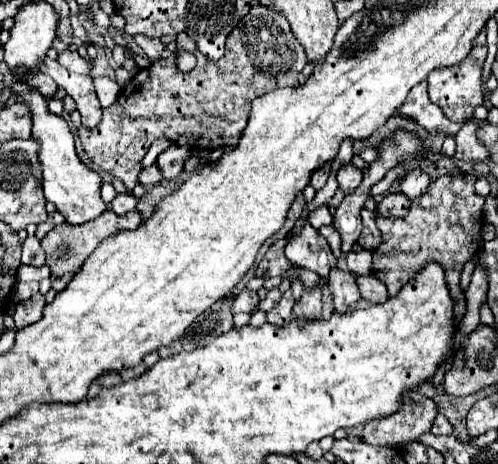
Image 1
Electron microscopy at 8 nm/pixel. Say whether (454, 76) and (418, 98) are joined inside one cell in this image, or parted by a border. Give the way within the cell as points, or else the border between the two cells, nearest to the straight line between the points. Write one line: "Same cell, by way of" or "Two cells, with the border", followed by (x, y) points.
Two cells, with the border (427, 79), (428, 94), (432, 102), (442, 109), (442, 112), (450, 122), (463, 123)

